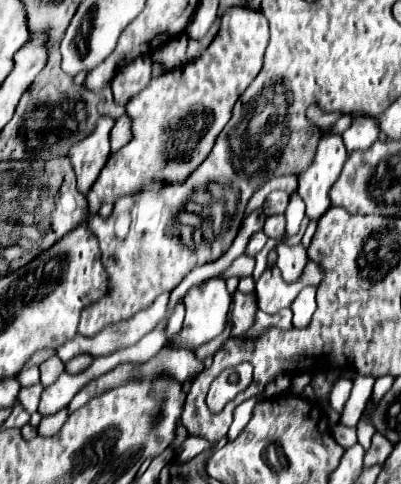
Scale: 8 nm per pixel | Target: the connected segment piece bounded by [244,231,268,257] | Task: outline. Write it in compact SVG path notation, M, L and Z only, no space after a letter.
M258 231L258 233L254 233L252 237L250 237L250 241L248 241L248 245L246 245L246 251L244 251L244 255L250 255L250 257L254 257L264 245L266 245L266 241L268 241L268 237L264 235L264 231Z

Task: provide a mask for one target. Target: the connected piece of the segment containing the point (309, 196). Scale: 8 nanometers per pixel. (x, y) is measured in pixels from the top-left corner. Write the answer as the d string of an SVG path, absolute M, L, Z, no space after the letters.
M324 135L314 163L298 177L298 195L306 203L306 215L310 219L320 219L330 207L328 191L340 177L344 163L348 159L342 135Z

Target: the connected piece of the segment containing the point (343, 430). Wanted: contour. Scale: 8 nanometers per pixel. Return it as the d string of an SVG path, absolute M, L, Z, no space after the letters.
M340 422L332 428L332 436L344 449L357 443L356 428L344 426Z

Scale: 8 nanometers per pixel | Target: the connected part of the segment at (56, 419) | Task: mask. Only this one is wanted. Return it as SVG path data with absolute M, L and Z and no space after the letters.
M68 407L60 409L54 415L46 415L46 417L42 417L42 421L38 425L38 433L40 435L54 435L56 431L60 431L60 427L64 425L66 419L68 419Z

